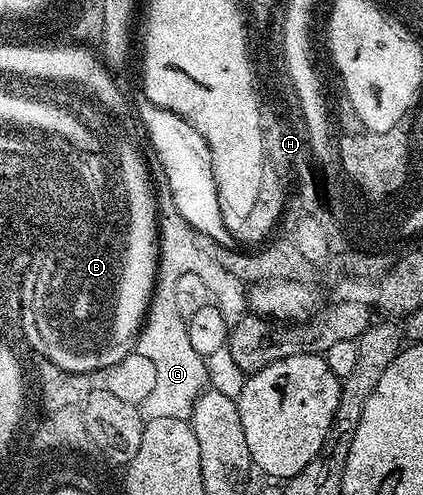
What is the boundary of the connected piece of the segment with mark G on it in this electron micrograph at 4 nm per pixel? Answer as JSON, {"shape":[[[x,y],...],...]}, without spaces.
{"shape":[[[160,180],[155,183],[154,197],[158,215],[158,269],[155,271],[155,286],[146,317],[135,337],[134,350],[154,362],[155,385],[150,396],[140,402],[138,409],[145,419],[188,420],[191,419],[197,396],[204,393],[209,383],[205,355],[190,348],[187,321],[174,304],[174,284],[186,272],[198,267],[196,245],[192,241],[192,234],[196,230],[186,224],[182,212],[178,212],[167,182]]]}

